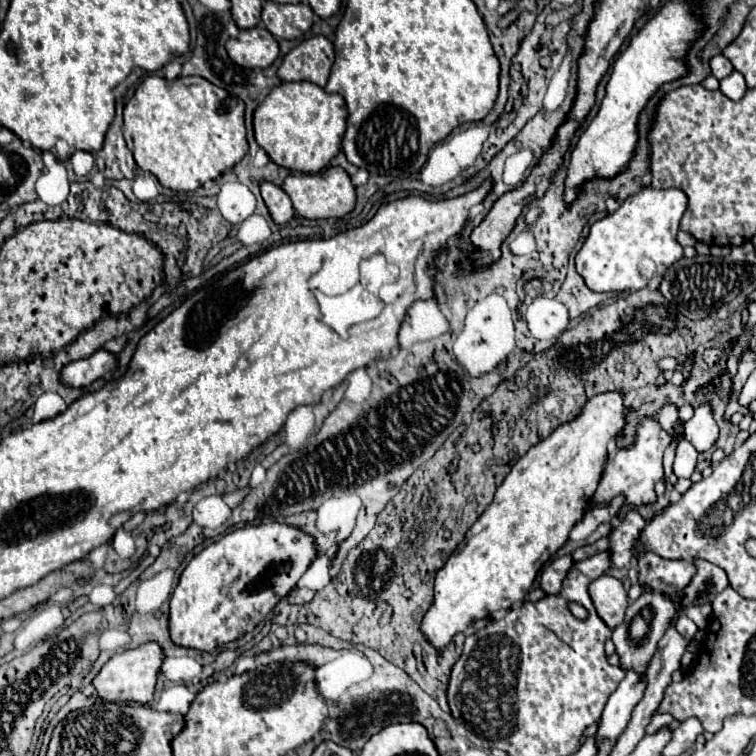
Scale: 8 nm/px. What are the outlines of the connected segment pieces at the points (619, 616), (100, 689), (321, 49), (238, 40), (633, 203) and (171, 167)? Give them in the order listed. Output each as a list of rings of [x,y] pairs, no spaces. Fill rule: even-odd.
[[[601,575],[589,585],[589,595],[597,609],[597,615],[605,621],[609,629],[615,629],[625,619],[627,591],[621,581],[611,575]]]
[[[145,643],[141,647],[127,649],[123,653],[113,655],[93,679],[93,687],[95,687],[97,697],[101,701],[109,701],[109,703],[125,703],[127,701],[127,703],[147,705],[153,699],[155,681],[159,675],[161,661],[163,661],[163,651],[157,643]]]
[[[323,35],[309,37],[295,49],[291,49],[277,71],[281,81],[311,81],[325,87],[333,65],[333,45]]]
[[[253,27],[241,31],[237,37],[231,37],[225,43],[225,49],[233,63],[241,67],[269,67],[277,55],[279,45],[273,35],[263,27]]]
[[[643,187],[639,193],[627,197],[615,213],[595,221],[589,229],[589,235],[587,235],[583,247],[579,249],[579,253],[575,257],[577,273],[583,277],[585,285],[591,291],[599,291],[599,293],[635,291],[635,289],[647,287],[647,281],[655,273],[663,275],[667,271],[667,267],[671,267],[671,263],[675,263],[677,259],[683,257],[683,247],[677,243],[677,231],[679,231],[679,221],[685,213],[685,207],[687,207],[687,197],[679,189]]]
[[[149,75],[141,81],[123,110],[123,135],[135,163],[157,177],[157,181],[173,191],[195,191],[205,181],[219,177],[225,169],[239,163],[249,145],[245,131],[245,103],[229,91],[215,87],[203,77],[177,77],[167,81],[159,75]]]

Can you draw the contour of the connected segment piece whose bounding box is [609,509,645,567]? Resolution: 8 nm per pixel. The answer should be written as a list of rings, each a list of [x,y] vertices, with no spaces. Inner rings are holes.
[[[629,509],[621,519],[621,523],[615,527],[615,531],[611,533],[609,549],[611,549],[613,567],[623,567],[635,557],[633,545],[643,527],[645,527],[645,519],[635,509]]]

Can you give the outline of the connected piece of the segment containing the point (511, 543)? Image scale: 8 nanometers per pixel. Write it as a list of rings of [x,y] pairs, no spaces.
[[[621,391],[599,393],[583,405],[575,419],[559,425],[547,439],[531,447],[513,465],[511,473],[497,487],[493,503],[467,531],[465,545],[451,555],[451,559],[435,577],[435,601],[421,621],[421,631],[433,647],[445,647],[455,633],[461,633],[469,623],[487,617],[487,611],[499,611],[527,597],[539,569],[567,543],[571,529],[585,515],[589,499],[593,497],[605,471],[607,447],[623,433],[625,417],[625,399]]]

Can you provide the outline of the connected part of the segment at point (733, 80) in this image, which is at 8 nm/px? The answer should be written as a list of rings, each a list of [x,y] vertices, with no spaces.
[[[733,71],[731,75],[727,75],[725,79],[719,81],[719,91],[721,91],[725,97],[733,99],[733,101],[739,101],[739,99],[745,95],[745,89],[747,89],[745,79],[743,79],[743,75],[737,73],[737,71]]]

